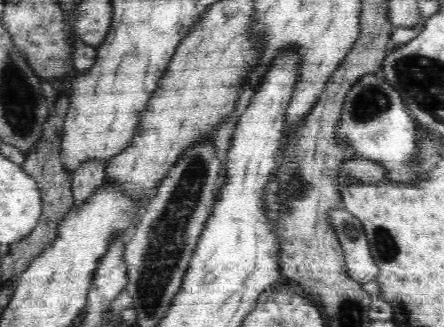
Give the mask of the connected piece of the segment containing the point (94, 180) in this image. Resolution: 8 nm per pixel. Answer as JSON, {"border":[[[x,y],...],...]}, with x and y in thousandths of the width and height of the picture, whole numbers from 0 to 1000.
{"border":[[[205,486],[178,505],[178,517],[162,532],[162,599],[167,633],[182,633],[200,602],[214,596],[218,572],[234,560],[236,508],[241,492]]]}

